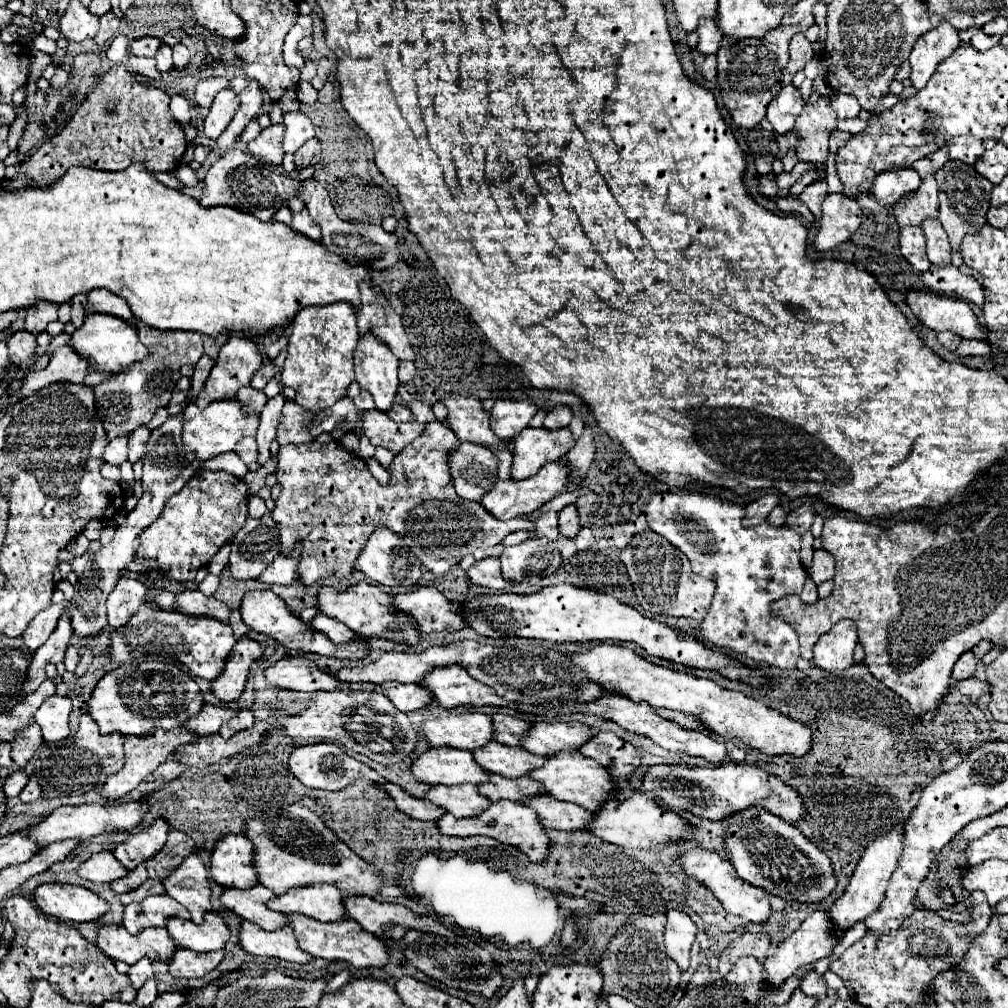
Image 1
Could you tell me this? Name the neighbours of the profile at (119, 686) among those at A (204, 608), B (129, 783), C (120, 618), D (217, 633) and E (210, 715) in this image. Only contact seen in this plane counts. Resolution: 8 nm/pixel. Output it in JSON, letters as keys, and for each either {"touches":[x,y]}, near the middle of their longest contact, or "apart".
{"A":"apart","B":{"touches":[153,731]},"C":"apart","D":{"touches":[159,658]},"E":{"touches":[193,715]}}

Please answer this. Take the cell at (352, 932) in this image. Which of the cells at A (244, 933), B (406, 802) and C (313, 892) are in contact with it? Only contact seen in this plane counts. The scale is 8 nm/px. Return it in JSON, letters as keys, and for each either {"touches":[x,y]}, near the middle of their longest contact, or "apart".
{"A":{"touches":[297,942]},"B":"apart","C":{"touches":[315,918]}}

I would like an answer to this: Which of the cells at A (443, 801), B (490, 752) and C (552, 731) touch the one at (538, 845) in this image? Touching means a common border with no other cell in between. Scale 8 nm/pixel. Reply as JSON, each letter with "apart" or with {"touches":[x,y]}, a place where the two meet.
{"A":{"touches":[468,816]},"B":"apart","C":"apart"}

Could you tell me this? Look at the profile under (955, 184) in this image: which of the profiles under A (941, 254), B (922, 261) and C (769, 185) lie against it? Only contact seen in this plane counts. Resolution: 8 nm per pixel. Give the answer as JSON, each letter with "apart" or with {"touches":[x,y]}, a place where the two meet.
{"A":{"touches":[945,232]},"B":"apart","C":"apart"}

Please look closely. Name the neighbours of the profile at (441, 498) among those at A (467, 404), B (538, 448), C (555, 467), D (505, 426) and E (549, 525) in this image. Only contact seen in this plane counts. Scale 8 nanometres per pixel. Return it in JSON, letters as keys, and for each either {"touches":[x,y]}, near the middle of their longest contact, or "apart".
{"A":{"touches":[453,431]},"B":"apart","C":{"touches":[499,517]},"D":"apart","E":{"touches":[535,527]}}

